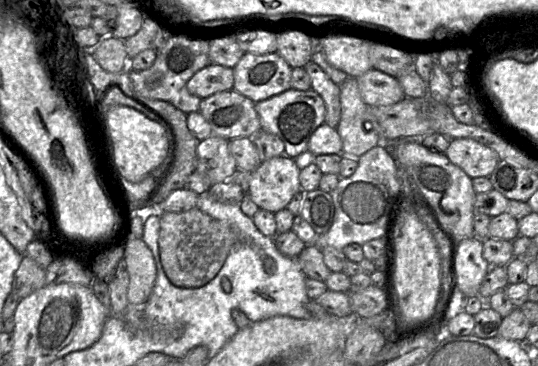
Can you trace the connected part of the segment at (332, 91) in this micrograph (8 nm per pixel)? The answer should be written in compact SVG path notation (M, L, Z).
M308 62L304 69L311 78L311 89L317 92L325 103L324 123L337 128L341 117L340 85L335 84L315 62Z

